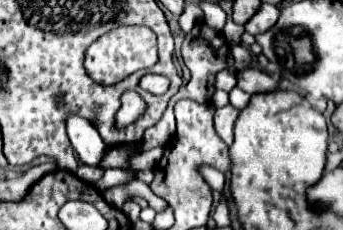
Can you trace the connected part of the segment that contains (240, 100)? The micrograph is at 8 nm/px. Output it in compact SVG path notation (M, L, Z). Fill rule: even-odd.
M233 88L231 92L229 92L229 98L231 98L231 104L237 108L237 110L243 110L247 104L249 104L249 94L245 94L243 90L239 90L239 88Z

